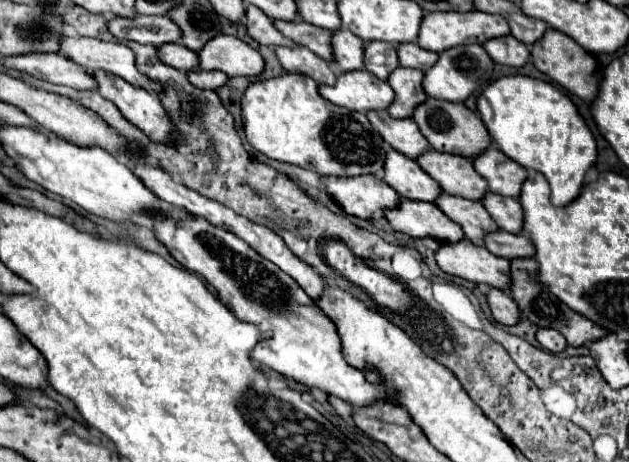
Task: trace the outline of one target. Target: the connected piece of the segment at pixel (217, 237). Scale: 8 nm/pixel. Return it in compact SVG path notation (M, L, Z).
M163 205L159 213L161 217L151 217L155 225L153 231L157 241L167 247L175 261L211 283L217 289L221 303L225 303L241 321L255 323L261 331L273 333L271 339L253 347L249 353L253 361L303 385L341 397L353 407L371 405L377 399L391 399L391 393L383 383L369 383L359 369L345 363L335 325L321 313L315 301L297 285L297 281L293 281L293 277L245 245L243 239L211 225L203 217L195 217L185 209L171 205Z

